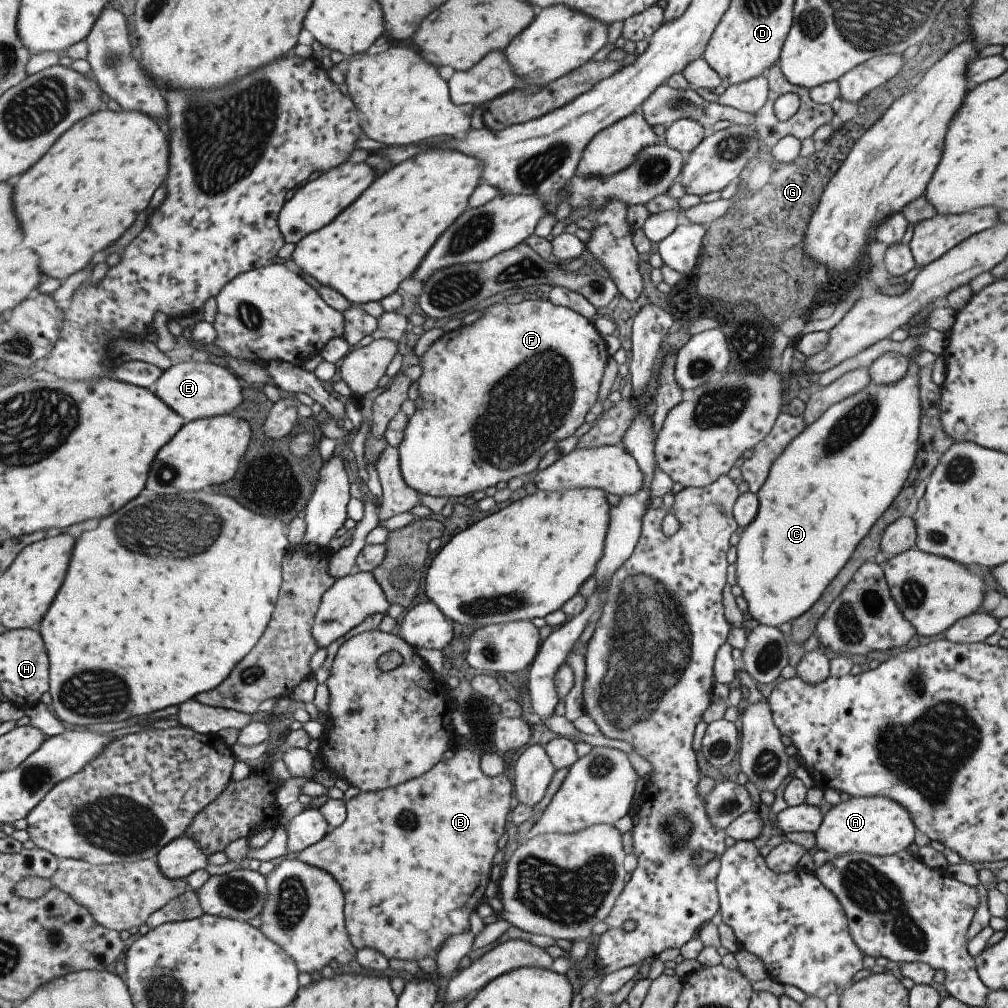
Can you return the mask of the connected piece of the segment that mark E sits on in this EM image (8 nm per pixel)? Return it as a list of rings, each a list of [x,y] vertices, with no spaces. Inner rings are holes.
[[[183,361],[166,368],[155,383],[155,396],[173,412],[177,412],[184,423],[202,418],[229,414],[241,403],[241,388],[234,376],[221,366],[210,362]]]

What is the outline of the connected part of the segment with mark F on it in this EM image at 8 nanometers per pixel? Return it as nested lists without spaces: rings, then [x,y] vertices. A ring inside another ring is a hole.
[[[545,299],[522,300],[516,304],[509,304],[504,300],[494,303],[483,309],[483,314],[469,326],[453,324],[444,329],[442,336],[427,348],[426,353],[419,357],[418,365],[421,366],[421,376],[417,378],[418,395],[415,400],[415,410],[411,416],[407,417],[407,424],[403,431],[403,438],[396,448],[398,452],[398,464],[403,482],[413,488],[419,494],[429,494],[429,496],[467,496],[477,490],[495,486],[497,482],[507,482],[509,478],[523,476],[537,468],[537,462],[553,444],[571,436],[581,424],[587,414],[587,410],[593,406],[597,398],[597,388],[599,380],[607,358],[603,337],[595,330],[594,324],[584,316],[569,310],[563,306],[551,304]]]

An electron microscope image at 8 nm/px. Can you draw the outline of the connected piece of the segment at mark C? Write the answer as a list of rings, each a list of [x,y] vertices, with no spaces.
[[[909,359],[907,372],[905,372],[905,376],[901,376],[901,380],[897,380],[893,384],[873,384],[873,382],[869,382],[865,388],[857,390],[855,394],[831,404],[825,412],[821,413],[821,416],[817,417],[817,420],[805,425],[803,430],[773,460],[765,482],[761,484],[755,494],[758,500],[755,518],[741,530],[739,535],[739,541],[736,545],[736,561],[734,562],[736,584],[739,586],[743,600],[746,602],[747,612],[759,625],[778,627],[783,622],[790,622],[809,610],[813,602],[823,594],[827,584],[835,578],[837,572],[849,560],[849,556],[869,532],[873,523],[889,508],[889,504],[899,494],[899,490],[905,484],[909,470],[913,466],[915,454],[917,454],[917,437],[919,436],[920,423],[919,386],[917,384],[919,369],[919,366]]]

